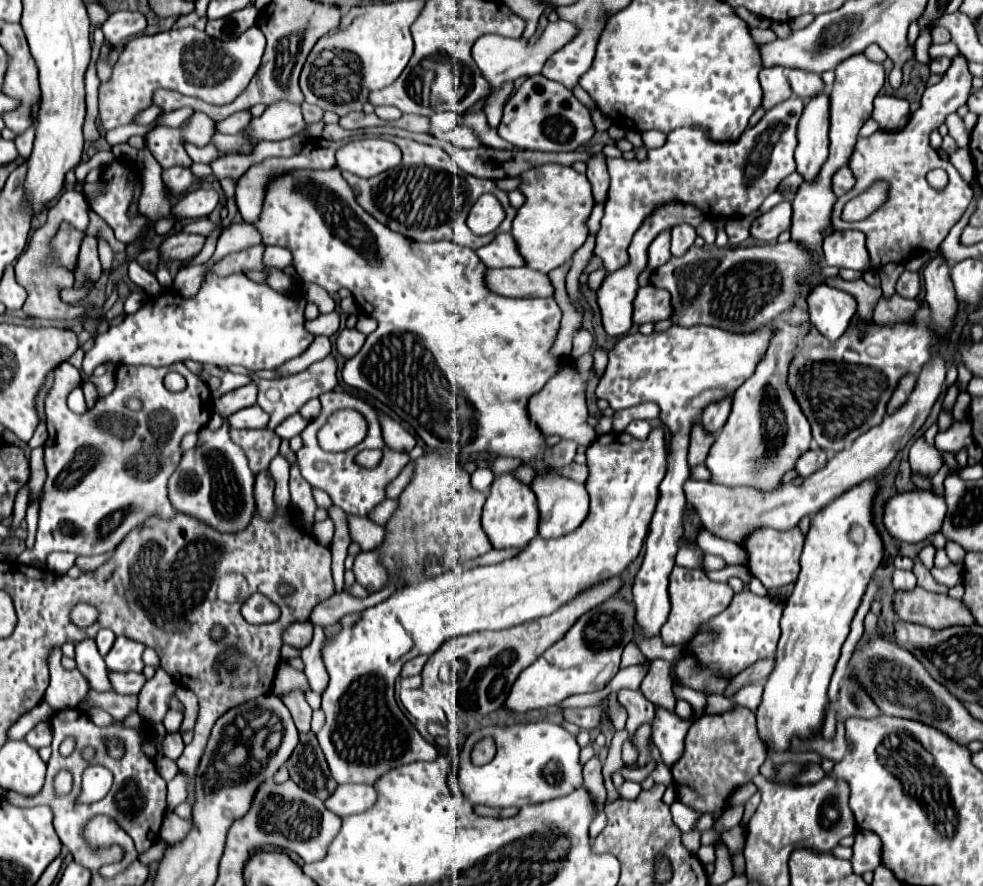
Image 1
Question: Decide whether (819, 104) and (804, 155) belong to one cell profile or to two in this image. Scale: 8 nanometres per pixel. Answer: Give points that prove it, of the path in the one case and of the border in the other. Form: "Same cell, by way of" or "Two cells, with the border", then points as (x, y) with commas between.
Same cell, by way of (811, 130)

